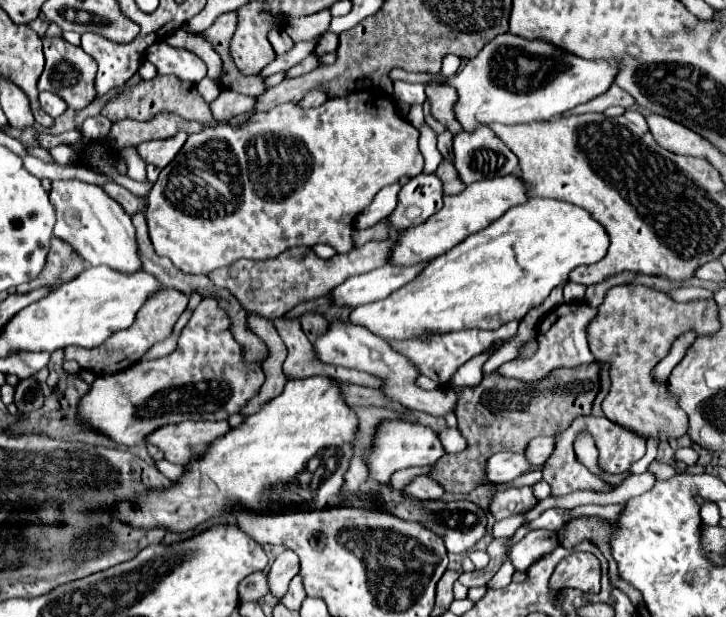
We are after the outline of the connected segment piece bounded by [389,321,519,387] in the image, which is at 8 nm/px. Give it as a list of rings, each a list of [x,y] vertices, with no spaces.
[[[511,321],[507,325],[501,325],[499,329],[493,329],[493,331],[485,331],[485,329],[467,329],[467,331],[459,331],[459,333],[447,333],[443,337],[431,337],[429,341],[417,341],[417,339],[411,339],[411,341],[389,341],[389,345],[403,353],[405,357],[409,357],[419,369],[423,375],[431,377],[433,381],[437,381],[441,387],[449,383],[451,375],[465,363],[469,361],[471,357],[487,351],[495,341],[499,339],[509,339],[517,333],[517,327],[519,327],[519,321]]]

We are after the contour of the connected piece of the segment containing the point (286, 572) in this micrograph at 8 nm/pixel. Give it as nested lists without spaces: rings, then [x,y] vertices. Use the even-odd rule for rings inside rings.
[[[289,549],[285,553],[281,553],[269,573],[267,573],[267,585],[269,585],[269,593],[277,599],[281,599],[285,593],[287,593],[287,585],[289,581],[297,575],[299,571],[299,559],[295,557],[295,553],[291,553]]]

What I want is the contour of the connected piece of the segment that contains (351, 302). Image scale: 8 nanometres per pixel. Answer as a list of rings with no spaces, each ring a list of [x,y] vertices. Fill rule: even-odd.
[[[383,265],[383,269],[373,269],[371,273],[349,277],[329,293],[329,301],[333,305],[357,307],[363,303],[383,299],[389,293],[403,287],[407,281],[411,281],[419,273],[419,269],[423,269],[423,265],[411,267]]]

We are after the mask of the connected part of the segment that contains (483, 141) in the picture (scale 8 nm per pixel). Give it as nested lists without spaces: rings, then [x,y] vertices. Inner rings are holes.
[[[487,125],[475,129],[475,133],[457,133],[453,139],[453,149],[455,149],[455,167],[467,185],[483,179],[505,177],[519,171],[519,159],[515,157],[515,153],[499,137],[495,137],[495,133]]]

